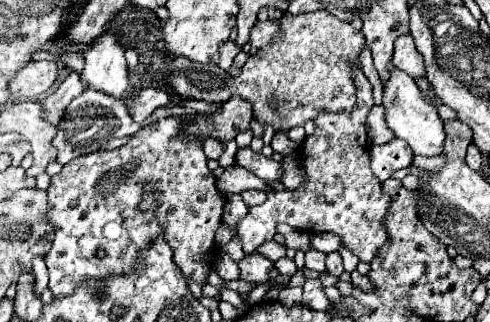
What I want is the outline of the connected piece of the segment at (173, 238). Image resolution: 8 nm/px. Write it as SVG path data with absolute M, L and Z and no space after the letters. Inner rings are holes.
M230 99L216 113L196 113L190 117L190 123L184 123L178 117L158 119L130 137L130 141L112 151L96 151L82 157L72 159L62 167L58 175L52 177L52 185L48 187L48 203L50 203L50 221L56 227L56 237L50 253L44 257L50 273L50 291L54 297L66 297L74 293L78 285L86 285L88 279L98 283L106 283L110 275L130 275L132 271L142 269L140 251L146 249L158 237L168 241L174 263L180 267L186 283L200 283L202 287L208 283L208 275L214 271L216 259L216 243L214 235L222 225L222 209L224 195L216 189L216 177L208 169L208 157L202 151L200 139L218 139L230 141L240 131L248 131L252 123L252 107L244 99ZM152 185L154 199L158 203L152 211L140 211L138 203L144 199L144 189Z

